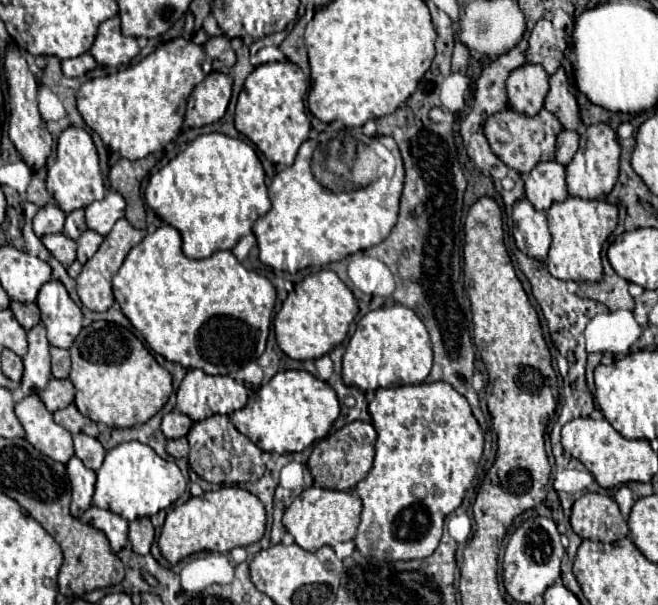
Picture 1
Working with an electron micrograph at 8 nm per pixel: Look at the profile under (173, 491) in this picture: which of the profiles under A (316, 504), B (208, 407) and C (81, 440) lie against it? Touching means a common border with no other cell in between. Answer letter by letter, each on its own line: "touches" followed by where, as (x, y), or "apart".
A: apart
B: apart
C: touches (102, 461)

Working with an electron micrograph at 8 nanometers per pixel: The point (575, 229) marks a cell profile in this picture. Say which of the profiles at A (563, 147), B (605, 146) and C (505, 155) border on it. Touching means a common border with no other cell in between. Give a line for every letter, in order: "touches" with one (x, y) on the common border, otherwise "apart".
A: apart
B: touches (588, 198)
C: apart

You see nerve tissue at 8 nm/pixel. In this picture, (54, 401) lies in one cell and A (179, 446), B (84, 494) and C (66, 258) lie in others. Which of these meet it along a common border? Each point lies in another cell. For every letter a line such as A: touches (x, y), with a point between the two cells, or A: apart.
A: apart
B: apart
C: apart

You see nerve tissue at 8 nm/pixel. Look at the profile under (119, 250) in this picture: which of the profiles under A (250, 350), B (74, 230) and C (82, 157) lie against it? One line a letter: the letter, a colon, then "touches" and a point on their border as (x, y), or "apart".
A: touches (122, 264)
B: apart
C: apart

